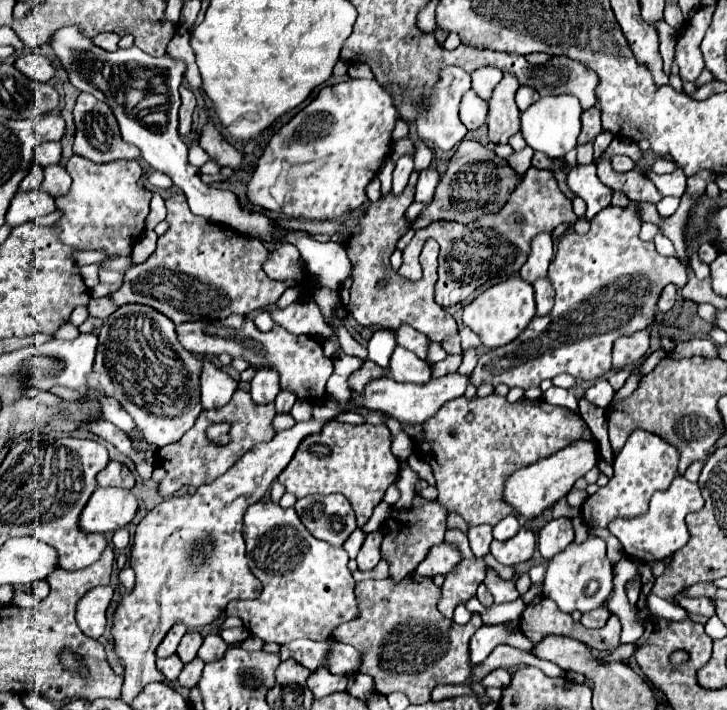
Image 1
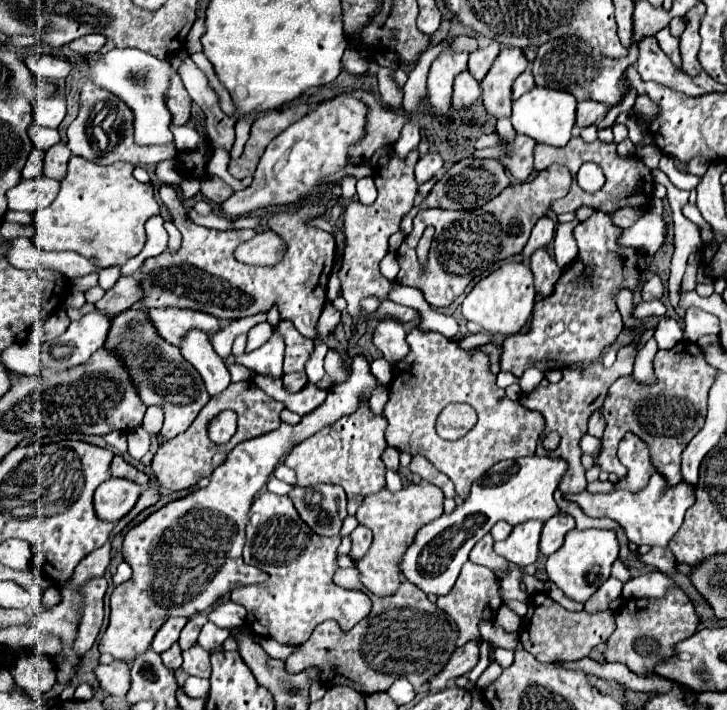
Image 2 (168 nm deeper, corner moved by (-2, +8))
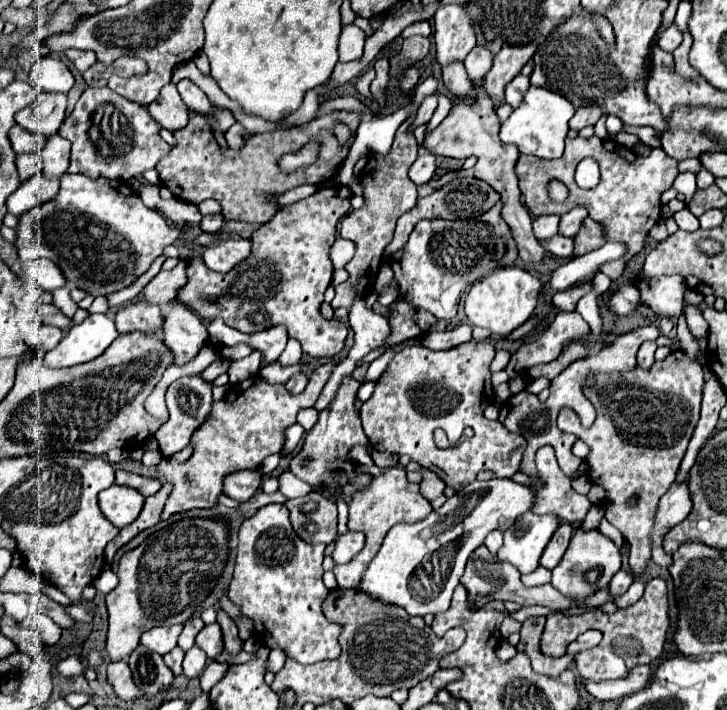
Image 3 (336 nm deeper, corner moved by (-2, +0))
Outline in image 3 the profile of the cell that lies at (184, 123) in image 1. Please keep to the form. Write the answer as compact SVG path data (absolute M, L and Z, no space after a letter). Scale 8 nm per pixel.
M166 84L162 88L158 100L154 100L148 106L148 112L154 116L154 120L162 128L166 128L170 132L182 130L188 124L188 108L182 102L182 98L180 98L174 84Z

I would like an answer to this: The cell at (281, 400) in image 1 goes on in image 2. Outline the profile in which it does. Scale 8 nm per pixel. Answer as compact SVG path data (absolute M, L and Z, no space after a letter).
M296 372L296 374L284 374L282 382L284 382L284 388L294 394L294 392L300 392L308 384L308 378L306 378L306 374Z

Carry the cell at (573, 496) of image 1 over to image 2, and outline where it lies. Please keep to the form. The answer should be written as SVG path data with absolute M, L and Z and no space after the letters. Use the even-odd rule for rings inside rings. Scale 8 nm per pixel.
M638 338L622 348L618 352L618 358L614 362L612 368L604 368L600 362L598 364L590 364L586 368L564 368L562 374L564 378L558 382L558 384L550 384L546 388L538 386L534 392L530 394L522 394L520 396L520 402L526 404L526 408L532 408L532 410L538 410L544 418L546 418L546 430L544 432L558 432L560 434L560 444L554 452L546 452L550 456L564 456L570 464L568 472L564 474L564 480L560 482L560 492L562 494L576 494L576 492L584 492L586 490L586 478L584 478L584 468L580 466L580 436L586 432L588 428L588 418L594 410L598 410L608 394L608 386L614 384L614 380L618 380L620 376L628 376L632 374L632 362L634 362L634 346L636 346ZM562 392L568 392L568 400L566 402L560 402L560 394Z

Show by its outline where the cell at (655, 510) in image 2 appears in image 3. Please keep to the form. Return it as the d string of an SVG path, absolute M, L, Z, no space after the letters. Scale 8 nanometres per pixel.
M540 448L540 452L536 454L536 478L538 482L528 484L534 492L532 512L552 512L572 526L584 522L592 502L572 490L570 478L558 468L552 448Z

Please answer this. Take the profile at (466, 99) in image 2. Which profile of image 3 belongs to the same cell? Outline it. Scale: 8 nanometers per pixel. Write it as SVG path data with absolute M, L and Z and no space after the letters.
M450 62L442 66L442 78L444 78L444 86L456 96L468 96L474 90L462 62Z

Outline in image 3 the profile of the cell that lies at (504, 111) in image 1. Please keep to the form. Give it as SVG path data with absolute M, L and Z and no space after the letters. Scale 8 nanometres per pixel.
M536 42L520 46L504 44L502 50L494 56L492 70L484 76L484 90L496 100L504 100L502 94L506 84L522 70L522 66L534 56L534 52L536 52Z

